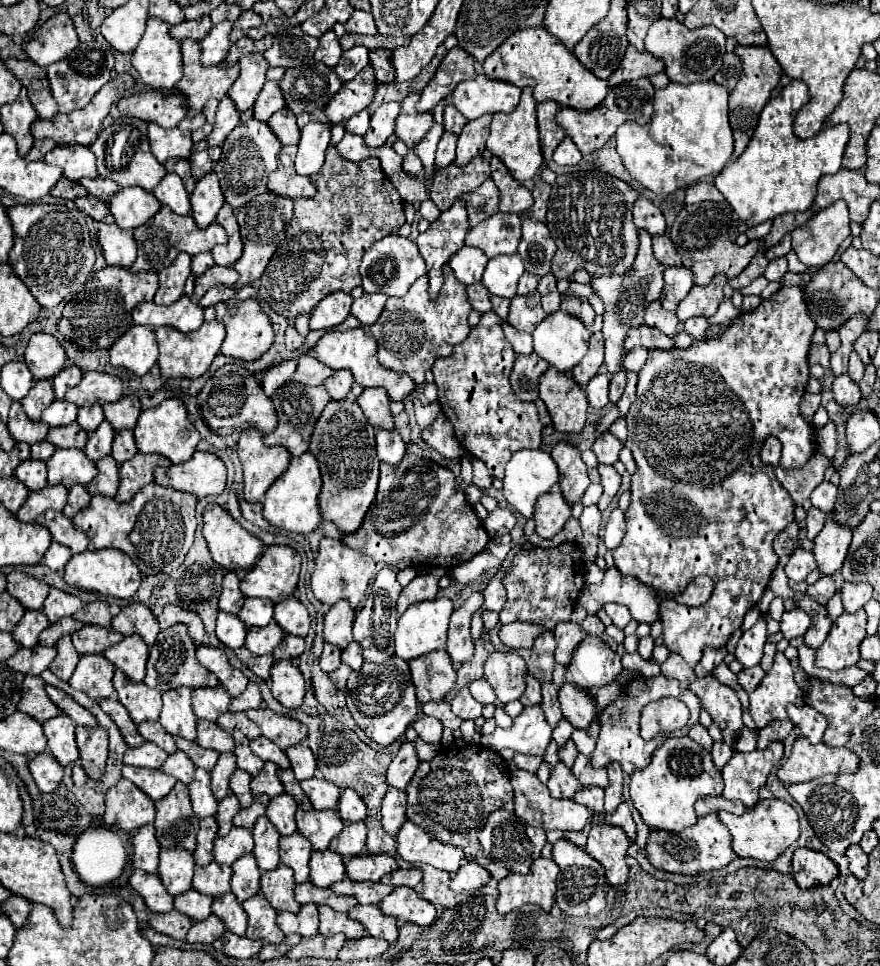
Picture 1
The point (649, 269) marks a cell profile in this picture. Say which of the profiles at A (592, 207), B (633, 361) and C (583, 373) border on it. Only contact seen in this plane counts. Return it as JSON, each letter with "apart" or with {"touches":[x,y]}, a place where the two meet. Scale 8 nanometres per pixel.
{"A":{"touches":[630,265]},"B":{"touches":[623,360]},"C":{"touches":[603,350]}}

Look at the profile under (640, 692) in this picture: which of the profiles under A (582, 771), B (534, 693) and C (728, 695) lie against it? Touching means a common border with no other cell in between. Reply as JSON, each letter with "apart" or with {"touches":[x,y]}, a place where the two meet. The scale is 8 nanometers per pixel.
{"A":{"touches":[595,767]},"B":"apart","C":{"touches":[699,701]}}

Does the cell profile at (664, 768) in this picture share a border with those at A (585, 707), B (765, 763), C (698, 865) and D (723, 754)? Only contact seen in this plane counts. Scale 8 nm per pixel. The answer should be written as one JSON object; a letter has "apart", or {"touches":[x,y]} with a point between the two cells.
{"A":"apart","B":{"touches":[723,782]},"C":{"touches":[675,832]},"D":{"touches":[714,763]}}

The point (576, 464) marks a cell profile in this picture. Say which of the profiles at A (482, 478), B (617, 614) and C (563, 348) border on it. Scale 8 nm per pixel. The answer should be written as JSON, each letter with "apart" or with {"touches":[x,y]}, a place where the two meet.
{"A":"apart","B":"apart","C":"apart"}

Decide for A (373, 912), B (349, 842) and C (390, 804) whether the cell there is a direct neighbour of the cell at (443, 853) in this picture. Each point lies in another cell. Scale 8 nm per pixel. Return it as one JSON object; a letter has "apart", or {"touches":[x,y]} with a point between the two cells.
{"A":"apart","B":"apart","C":{"touches":[400,827]}}

